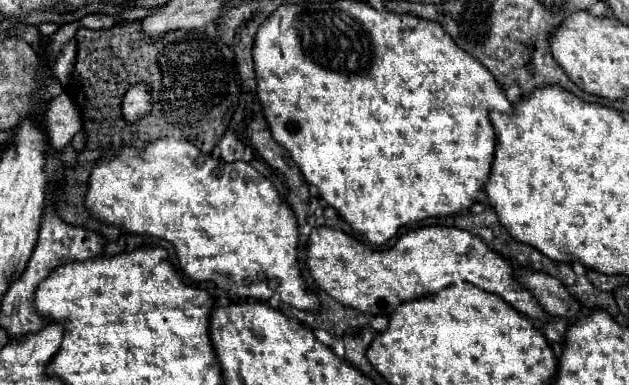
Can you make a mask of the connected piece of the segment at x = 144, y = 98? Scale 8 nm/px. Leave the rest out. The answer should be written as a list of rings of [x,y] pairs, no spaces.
[[[137,84],[133,86],[125,98],[123,98],[123,116],[127,122],[135,122],[137,118],[145,116],[149,112],[149,92],[145,84]]]

